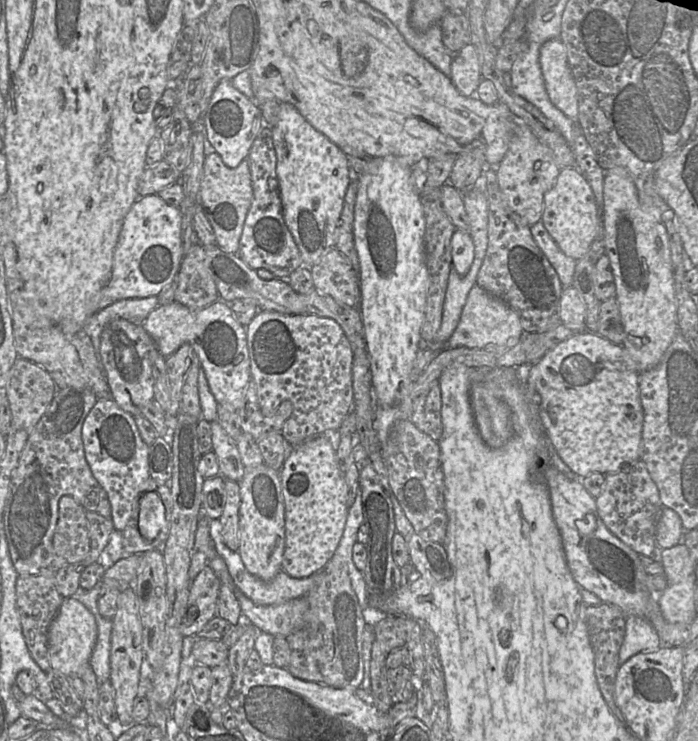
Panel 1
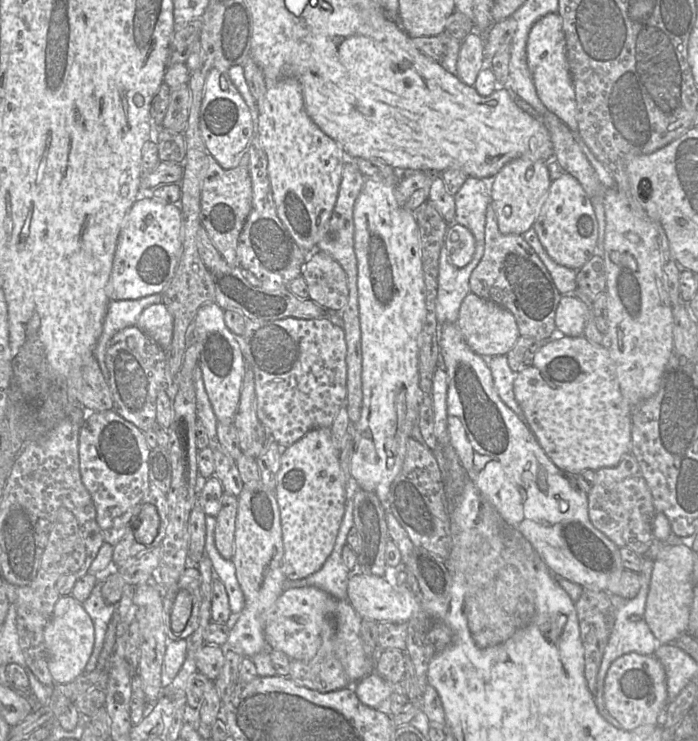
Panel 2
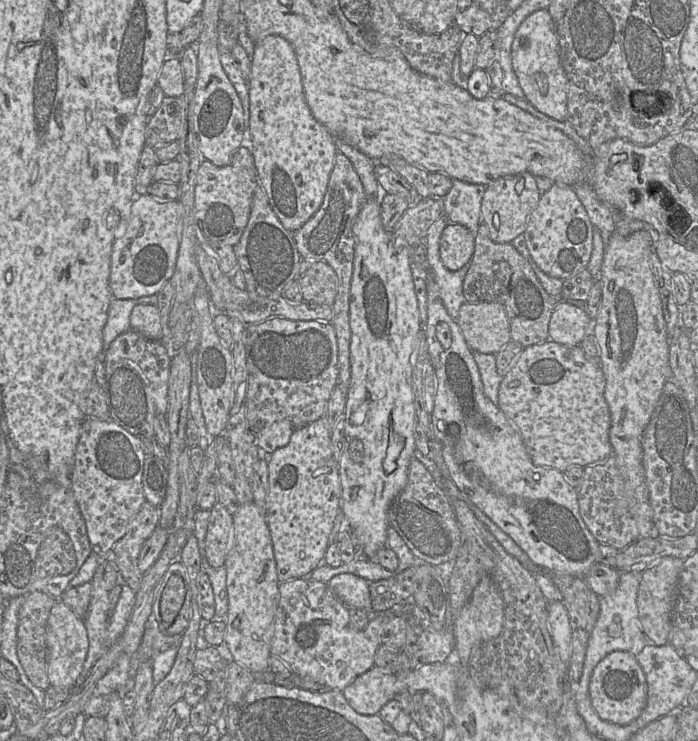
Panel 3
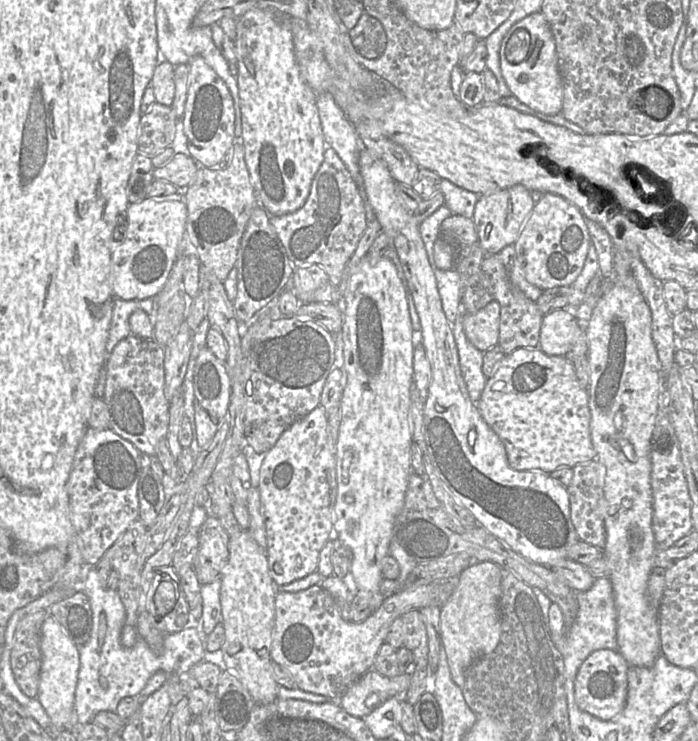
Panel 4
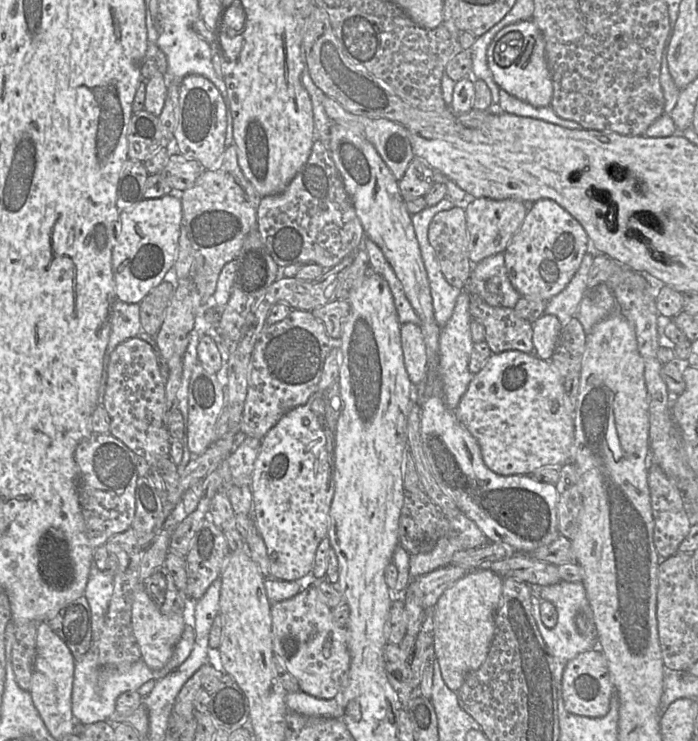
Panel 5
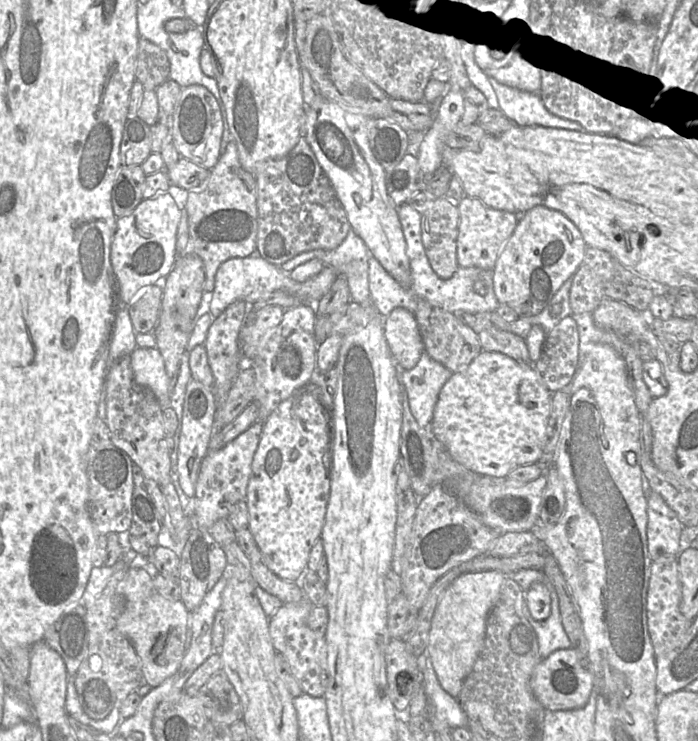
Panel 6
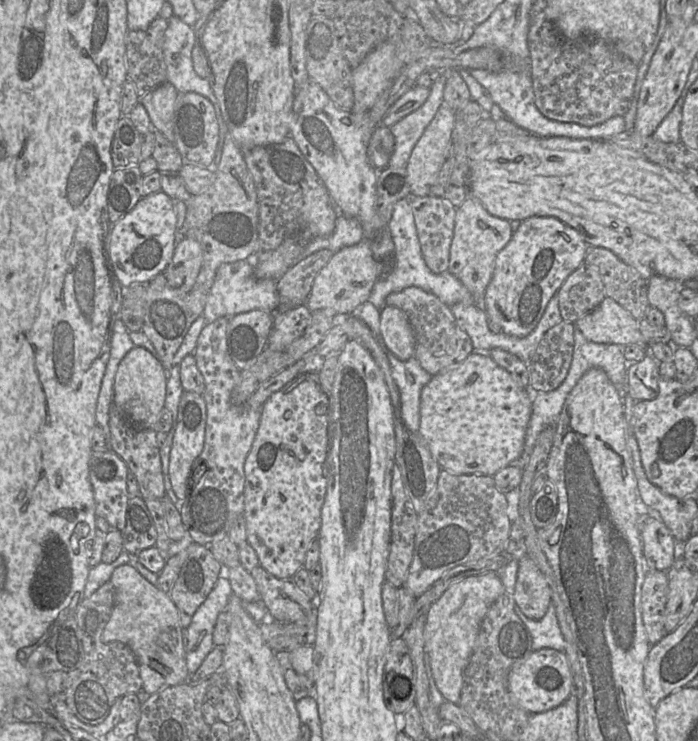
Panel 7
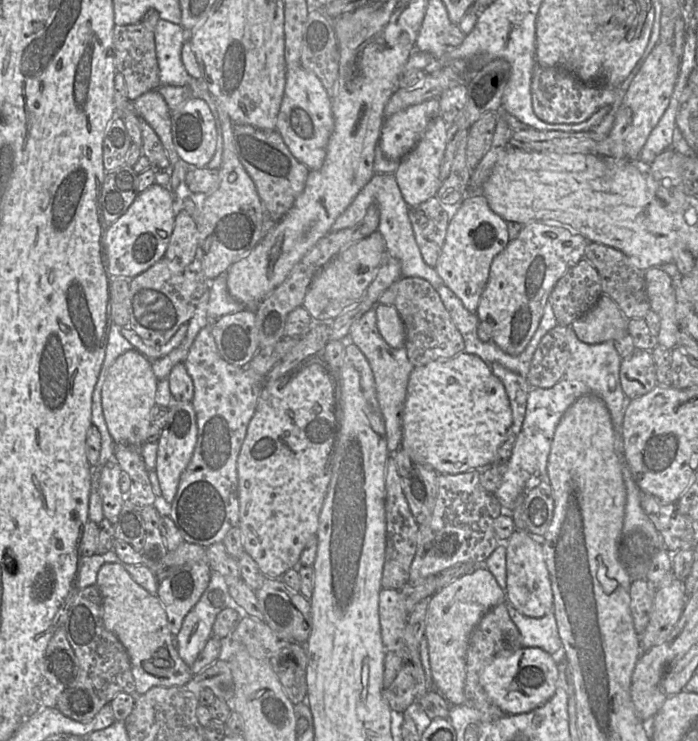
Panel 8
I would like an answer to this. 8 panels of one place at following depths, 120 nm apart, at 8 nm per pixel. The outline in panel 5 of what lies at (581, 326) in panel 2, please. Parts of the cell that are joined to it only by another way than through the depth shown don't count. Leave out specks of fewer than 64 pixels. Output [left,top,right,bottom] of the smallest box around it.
[533,314,563,361]

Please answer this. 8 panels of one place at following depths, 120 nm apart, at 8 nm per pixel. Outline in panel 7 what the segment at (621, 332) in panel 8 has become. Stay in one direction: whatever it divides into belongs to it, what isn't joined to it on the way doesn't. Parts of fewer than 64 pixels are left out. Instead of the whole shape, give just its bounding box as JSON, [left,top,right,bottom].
[575,296,651,354]

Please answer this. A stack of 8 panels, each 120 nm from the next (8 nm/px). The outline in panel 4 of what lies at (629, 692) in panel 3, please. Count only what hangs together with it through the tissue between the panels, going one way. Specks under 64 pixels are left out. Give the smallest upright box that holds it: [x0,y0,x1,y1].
[574,649,629,720]

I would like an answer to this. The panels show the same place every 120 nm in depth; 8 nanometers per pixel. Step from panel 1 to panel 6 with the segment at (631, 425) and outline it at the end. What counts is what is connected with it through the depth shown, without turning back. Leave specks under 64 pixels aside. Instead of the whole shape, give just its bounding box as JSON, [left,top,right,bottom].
[430,351,552,478]

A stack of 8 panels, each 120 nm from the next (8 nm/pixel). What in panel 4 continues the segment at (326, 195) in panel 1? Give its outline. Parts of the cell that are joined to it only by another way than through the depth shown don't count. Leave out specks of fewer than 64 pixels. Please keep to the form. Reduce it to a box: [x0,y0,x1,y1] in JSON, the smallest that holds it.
[234,9,326,215]

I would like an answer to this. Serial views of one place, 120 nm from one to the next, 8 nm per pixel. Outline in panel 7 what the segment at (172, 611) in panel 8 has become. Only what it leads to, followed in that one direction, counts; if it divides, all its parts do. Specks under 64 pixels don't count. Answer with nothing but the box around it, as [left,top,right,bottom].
[169,542,222,629]

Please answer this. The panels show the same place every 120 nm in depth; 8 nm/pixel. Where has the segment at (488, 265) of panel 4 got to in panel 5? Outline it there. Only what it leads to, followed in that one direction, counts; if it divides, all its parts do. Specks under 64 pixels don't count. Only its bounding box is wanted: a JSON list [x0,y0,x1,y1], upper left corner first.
[428,206,534,354]

